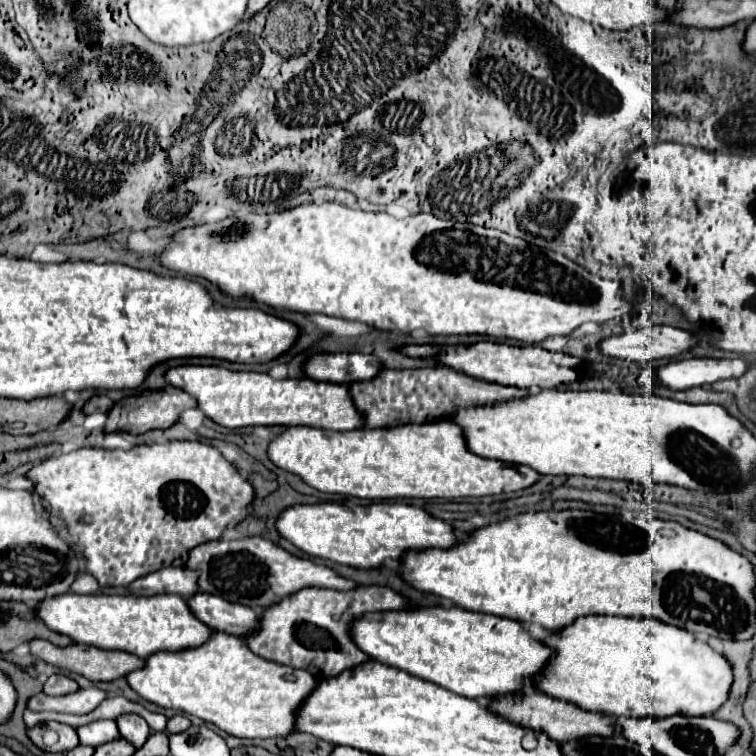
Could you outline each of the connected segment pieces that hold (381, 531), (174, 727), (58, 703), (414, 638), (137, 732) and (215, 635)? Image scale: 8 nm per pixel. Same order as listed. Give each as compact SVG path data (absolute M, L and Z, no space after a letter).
M406 503L292 505L280 511L276 519L276 531L308 555L330 559L334 563L358 569L380 567L384 559L396 561L408 549L444 549L456 543L454 529L450 523L436 519L424 509Z
M176 715L176 717L172 717L172 719L168 721L166 731L168 731L168 733L180 733L180 731L186 731L190 725L192 725L192 723L190 723L188 717L184 717L184 715Z
M96 687L78 689L76 693L62 695L62 697L48 697L44 693L38 693L28 701L28 709L30 711L56 711L56 713L86 715L86 713L94 711L104 699L106 699L106 693Z
M414 607L366 613L352 621L350 637L370 659L410 671L418 679L426 679L468 699L490 699L524 689L532 691L528 679L550 659L550 649L522 631L518 621L462 607Z
M120 715L118 717L118 729L126 741L130 741L136 749L146 743L146 735L150 735L150 727L146 727L146 721L140 715Z
M212 631L206 643L192 649L158 651L158 655L150 655L144 667L140 667L138 671L130 671L126 675L126 681L132 691L136 691L142 699L150 703L156 703L166 709L178 709L188 715L196 715L204 721L214 723L228 735L246 739L286 737L288 733L292 733L294 711L304 701L304 697L316 687L316 679L312 673L260 659L238 637L232 637L230 633L224 631Z

